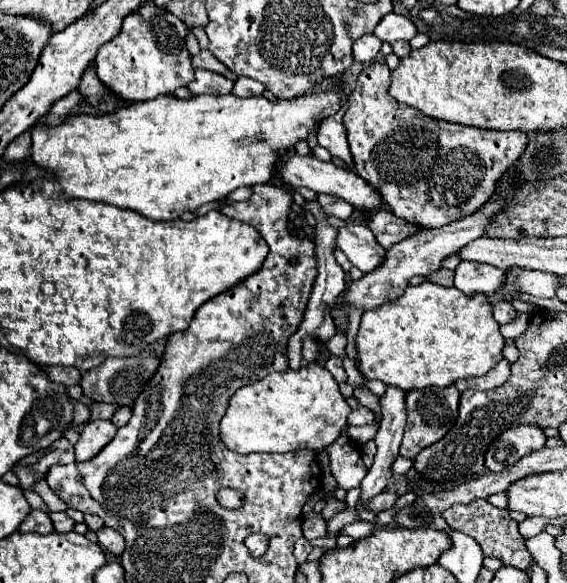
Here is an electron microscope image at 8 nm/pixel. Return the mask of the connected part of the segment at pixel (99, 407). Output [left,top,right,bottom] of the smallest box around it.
[89,404,117,420]

